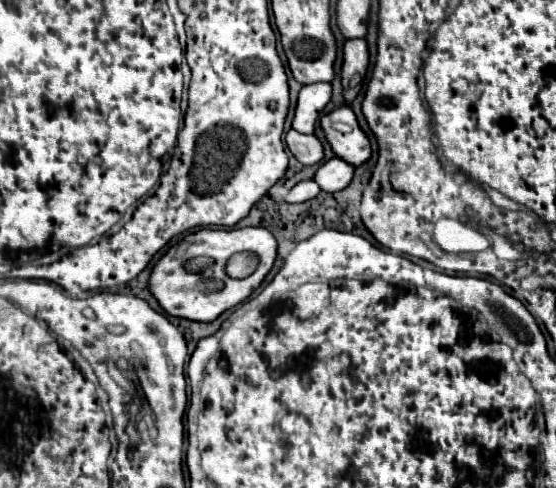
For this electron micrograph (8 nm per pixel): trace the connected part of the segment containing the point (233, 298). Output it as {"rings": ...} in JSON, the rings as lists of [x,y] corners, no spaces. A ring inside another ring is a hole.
{"rings":[[[265,227],[201,229],[197,233],[185,235],[157,261],[149,279],[149,287],[159,305],[169,315],[185,317],[191,321],[215,321],[223,311],[243,303],[263,283],[275,259],[277,259],[277,239]],[[239,251],[253,251],[261,259],[257,271],[245,279],[233,279],[225,273],[225,261],[229,261],[229,257]],[[193,259],[201,263],[197,273],[185,269],[185,265]]]}

